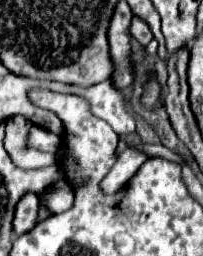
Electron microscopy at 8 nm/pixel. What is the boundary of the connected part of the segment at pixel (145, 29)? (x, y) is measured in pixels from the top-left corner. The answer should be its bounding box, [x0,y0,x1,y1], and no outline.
[131,18,153,44]

